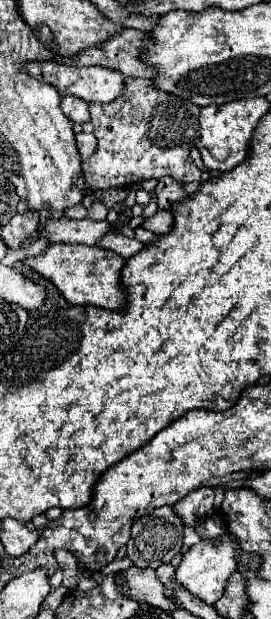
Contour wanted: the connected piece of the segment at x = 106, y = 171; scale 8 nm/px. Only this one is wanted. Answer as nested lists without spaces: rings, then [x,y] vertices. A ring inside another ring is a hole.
[[[125,79],[125,91],[111,103],[89,105],[95,127],[97,151],[81,163],[83,177],[93,191],[133,185],[139,179],[161,179],[171,175],[179,181],[207,181],[209,171],[201,171],[191,161],[191,147],[199,131],[201,107],[173,97],[153,85],[153,79]]]

